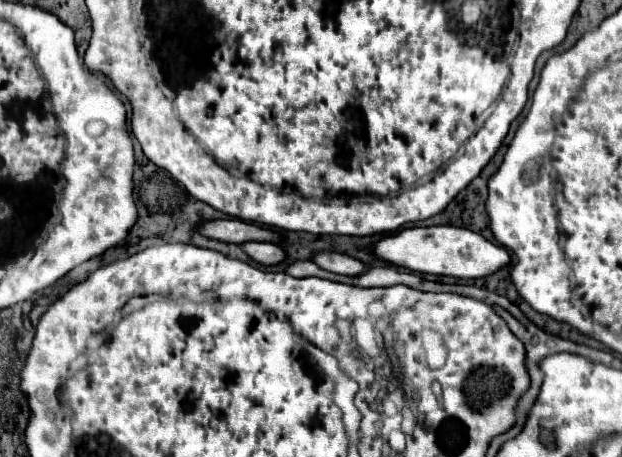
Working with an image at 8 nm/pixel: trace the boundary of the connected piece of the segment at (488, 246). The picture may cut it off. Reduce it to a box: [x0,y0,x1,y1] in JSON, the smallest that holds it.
[369,227,509,279]

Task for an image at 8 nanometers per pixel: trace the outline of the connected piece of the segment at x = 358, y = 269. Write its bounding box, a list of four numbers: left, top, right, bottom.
[313,253,365,277]

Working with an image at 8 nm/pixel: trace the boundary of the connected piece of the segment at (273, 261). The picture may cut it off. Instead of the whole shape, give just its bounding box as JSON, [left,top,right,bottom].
[241,241,287,265]

